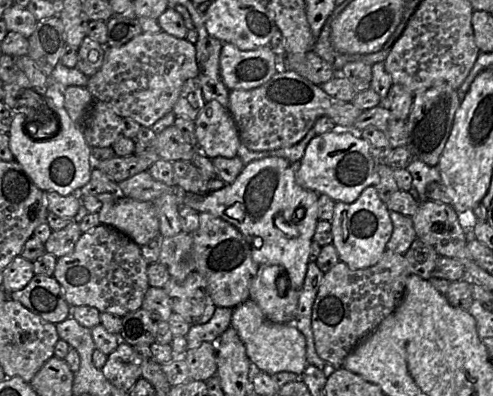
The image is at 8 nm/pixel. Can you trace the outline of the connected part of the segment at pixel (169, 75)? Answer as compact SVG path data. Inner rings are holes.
M163 31L141 33L128 43L107 48L101 68L88 79L87 89L94 101L104 102L120 117L129 117L142 127L151 127L166 113L172 112L184 83L198 75L195 44L186 38L180 39Z

